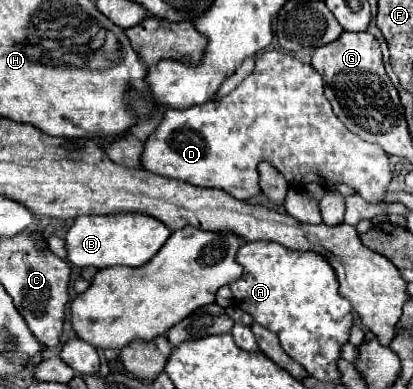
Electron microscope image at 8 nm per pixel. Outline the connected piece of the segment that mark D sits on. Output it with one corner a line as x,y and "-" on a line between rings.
283,49
263,51
255,59
253,73
227,97
185,111
167,111
161,125
147,137
143,151
147,171
197,187
223,189
243,201
259,195
257,165
261,161
269,161
291,187
317,183
323,189
319,209
325,225
343,223
345,197
337,185
346,184
365,201
379,203
393,179
389,155
351,133
323,95
321,75

